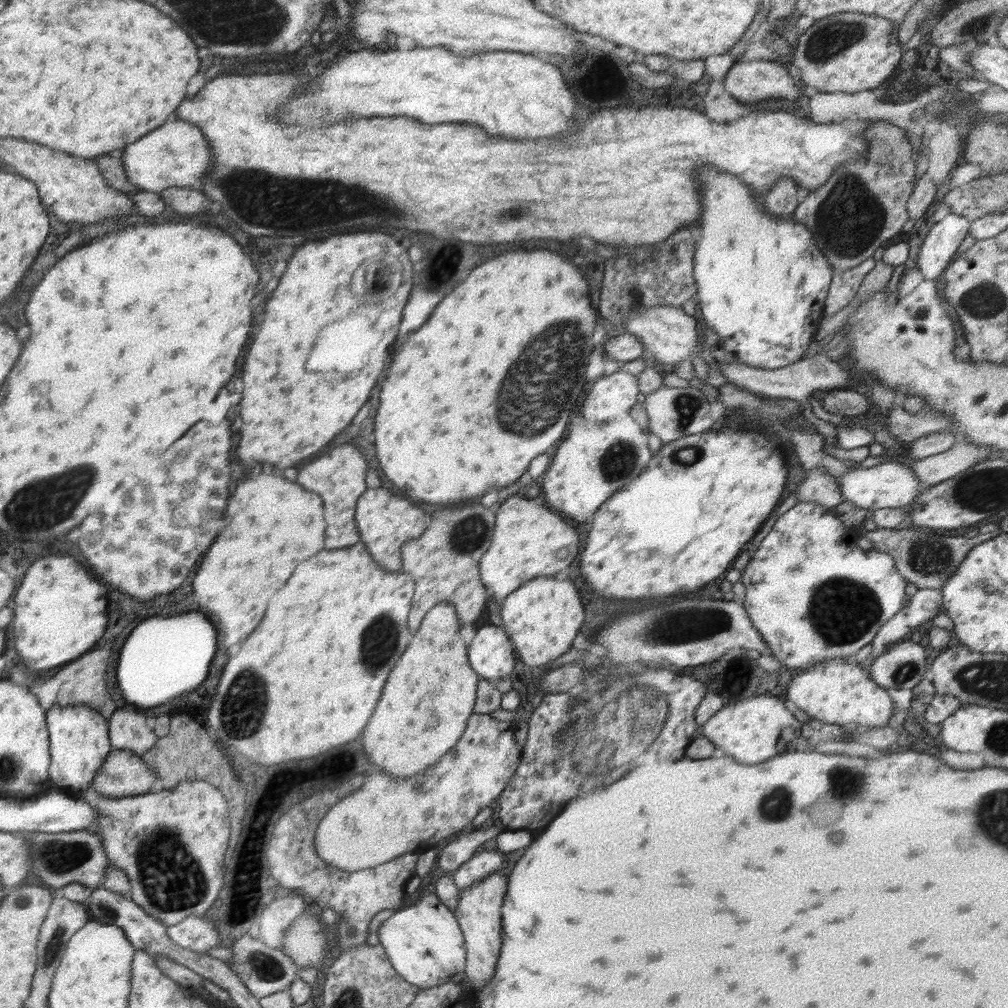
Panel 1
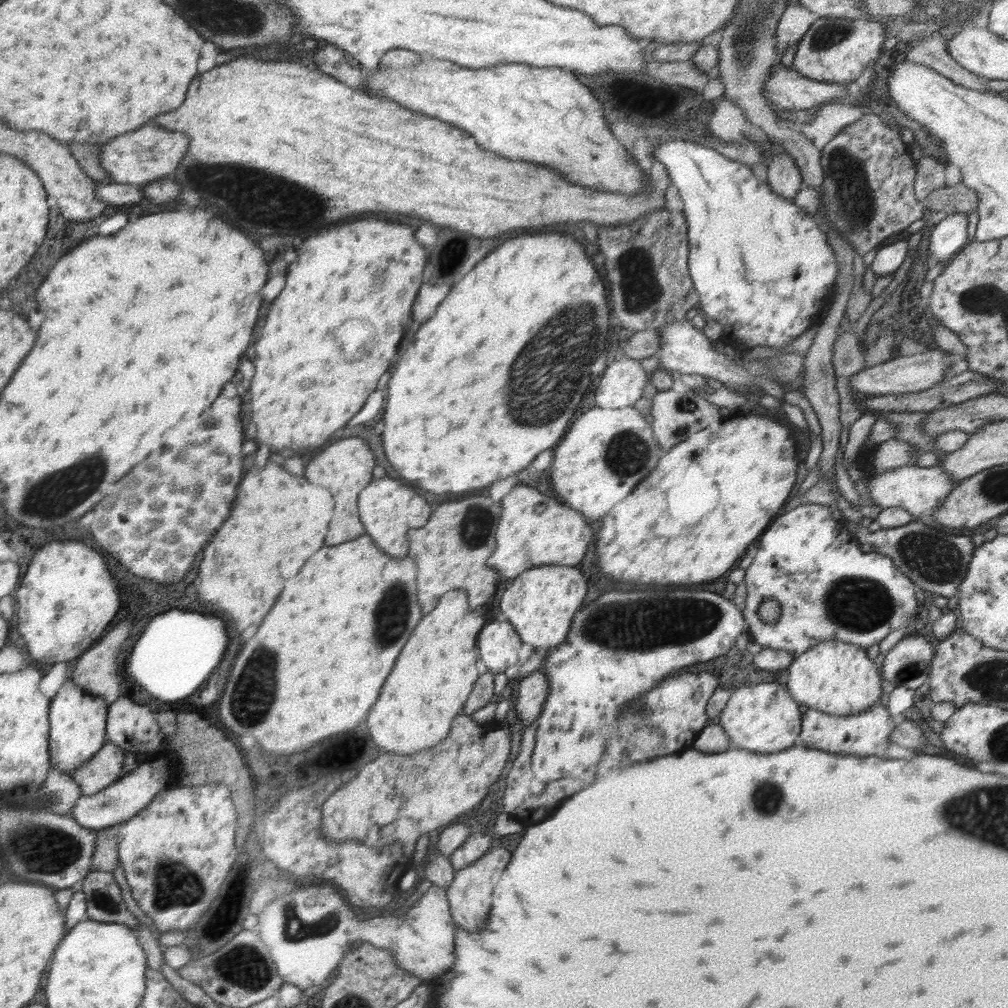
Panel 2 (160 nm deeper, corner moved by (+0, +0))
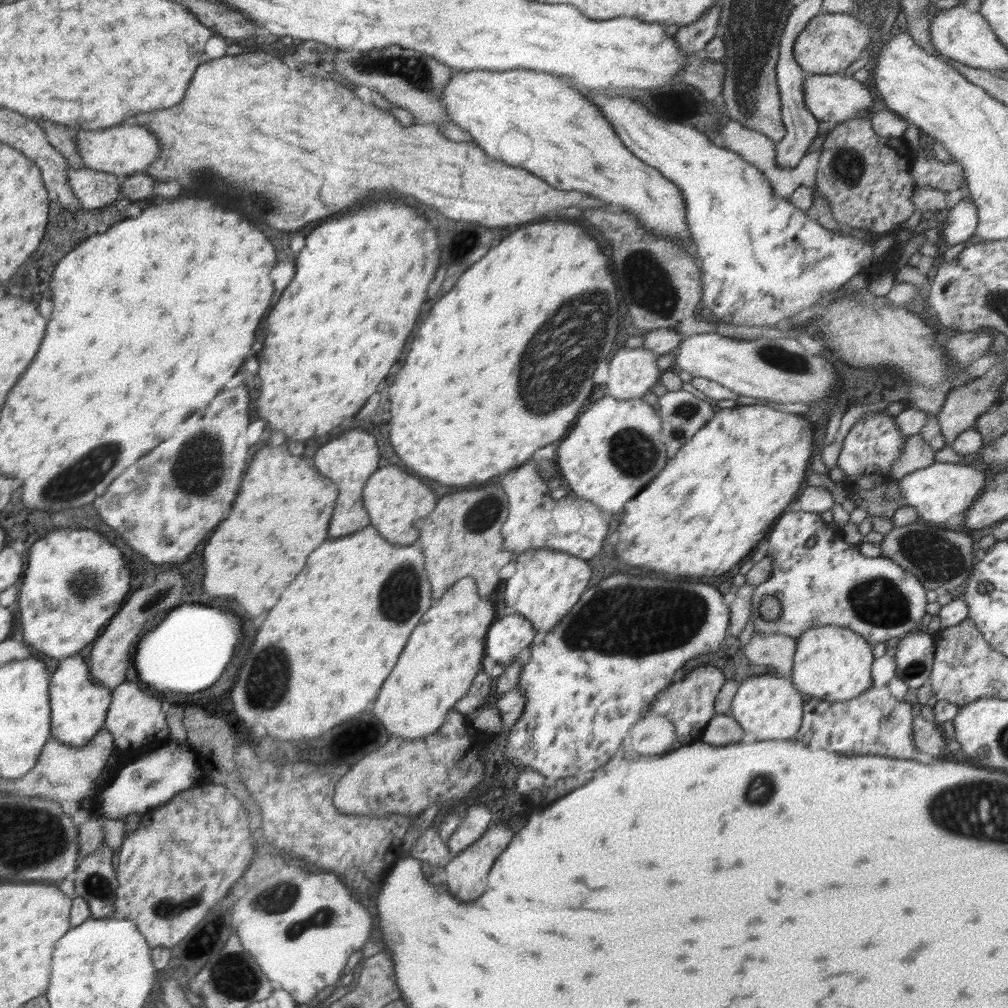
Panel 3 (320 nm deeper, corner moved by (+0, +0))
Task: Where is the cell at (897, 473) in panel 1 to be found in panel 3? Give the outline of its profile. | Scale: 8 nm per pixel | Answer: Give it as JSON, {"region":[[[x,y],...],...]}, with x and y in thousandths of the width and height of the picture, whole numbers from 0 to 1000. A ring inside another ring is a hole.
{"region":[[[928,457],[921,464],[910,466],[905,470],[900,470],[897,474],[891,476],[892,483],[894,484],[894,494],[899,497],[898,502],[907,503],[911,507],[914,516],[923,517],[930,520],[937,520],[944,514],[952,514],[954,518],[957,508],[964,504],[972,494],[973,488],[979,484],[978,470],[976,464],[970,461],[950,461],[946,459],[937,459]]]}

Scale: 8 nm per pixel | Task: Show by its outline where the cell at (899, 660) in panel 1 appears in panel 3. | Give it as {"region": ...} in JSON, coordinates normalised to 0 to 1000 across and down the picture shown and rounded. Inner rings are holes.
{"region":[[[905,627],[891,637],[888,649],[889,672],[894,673],[903,683],[913,683],[922,673],[928,648],[927,630]]]}

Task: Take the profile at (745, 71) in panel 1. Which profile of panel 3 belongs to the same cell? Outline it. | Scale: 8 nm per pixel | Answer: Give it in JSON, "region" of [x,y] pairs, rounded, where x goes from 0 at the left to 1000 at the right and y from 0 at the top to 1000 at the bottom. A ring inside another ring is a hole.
{"region":[[[831,71],[824,74],[801,73],[796,85],[796,93],[801,108],[813,119],[817,121],[837,121],[846,117],[853,109],[867,106],[867,95],[859,89],[857,82]]]}

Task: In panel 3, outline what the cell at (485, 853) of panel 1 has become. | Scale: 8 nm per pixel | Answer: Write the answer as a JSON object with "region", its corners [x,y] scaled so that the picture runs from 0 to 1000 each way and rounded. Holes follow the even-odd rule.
{"region":[[[472,798],[464,802],[454,821],[442,836],[447,849],[451,850],[458,843],[464,843],[470,835],[474,835],[474,831],[478,831],[480,824],[488,817],[489,812],[480,798]]]}

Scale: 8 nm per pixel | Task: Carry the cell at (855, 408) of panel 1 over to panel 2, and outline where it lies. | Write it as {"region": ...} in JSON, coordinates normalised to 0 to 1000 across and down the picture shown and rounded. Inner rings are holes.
{"region":[[[956,368],[955,370],[941,373],[929,383],[915,389],[902,389],[897,392],[868,392],[865,396],[861,396],[860,402],[861,407],[872,407],[873,409],[893,409],[897,407],[921,409],[933,405],[940,405],[941,403],[958,399],[958,397],[964,395],[981,392],[982,390],[986,390],[989,385],[991,385],[991,379],[989,377],[966,368]]]}

